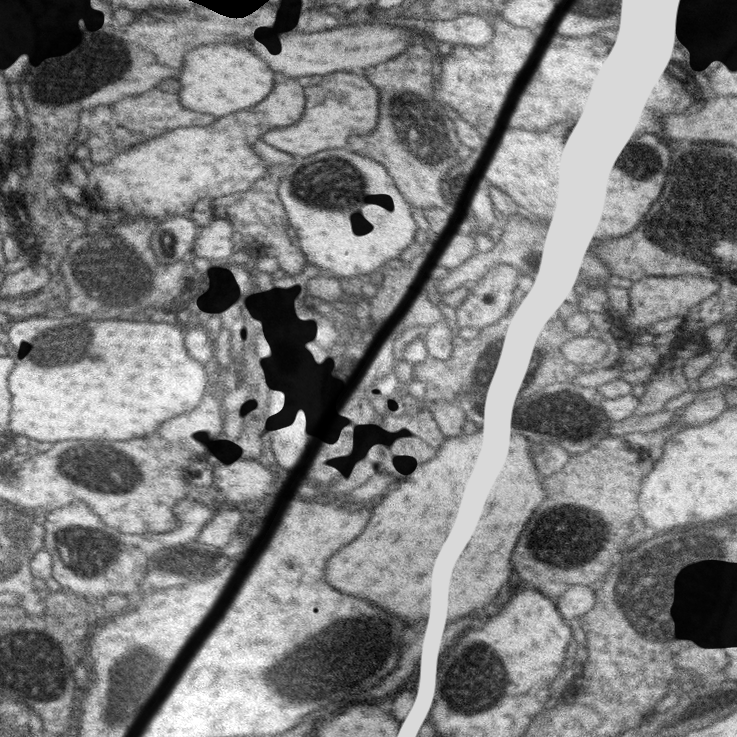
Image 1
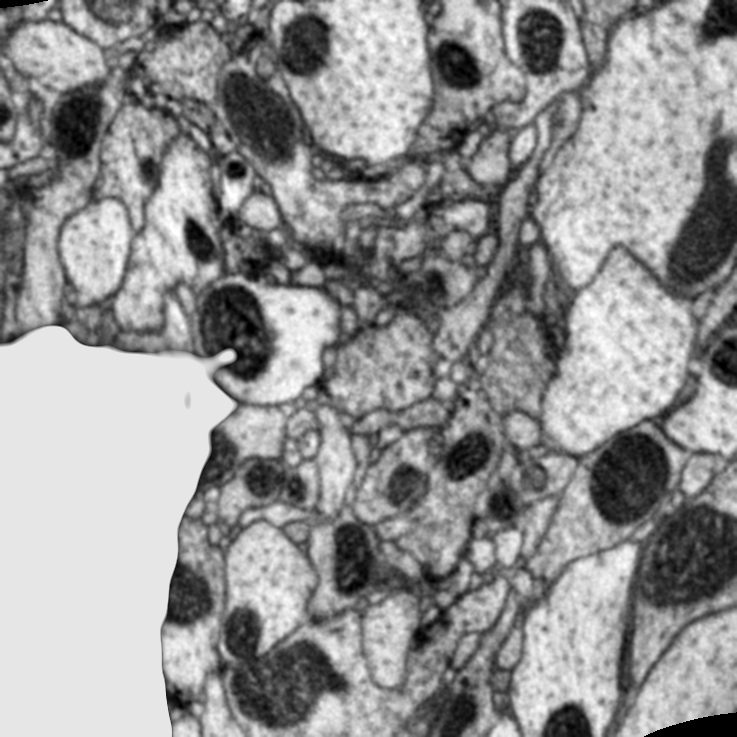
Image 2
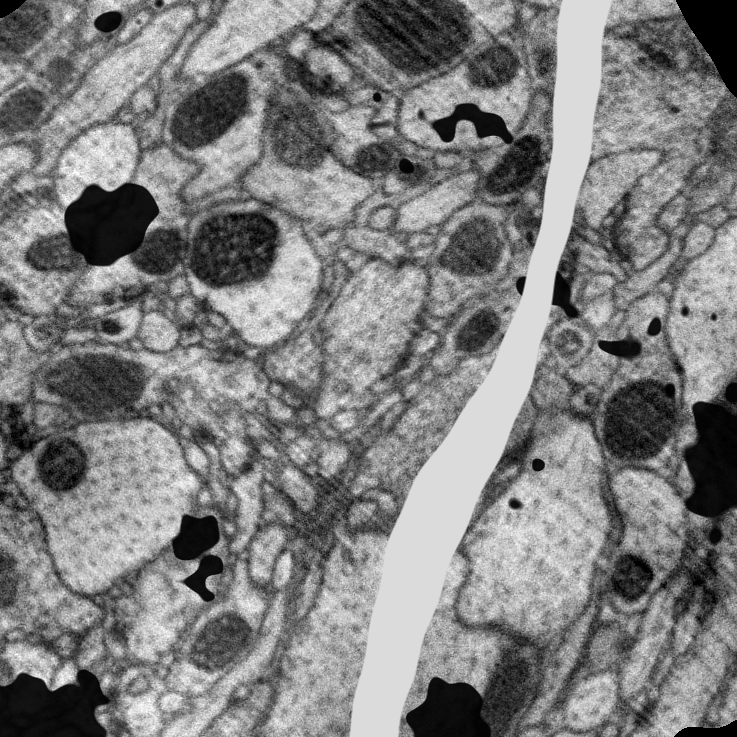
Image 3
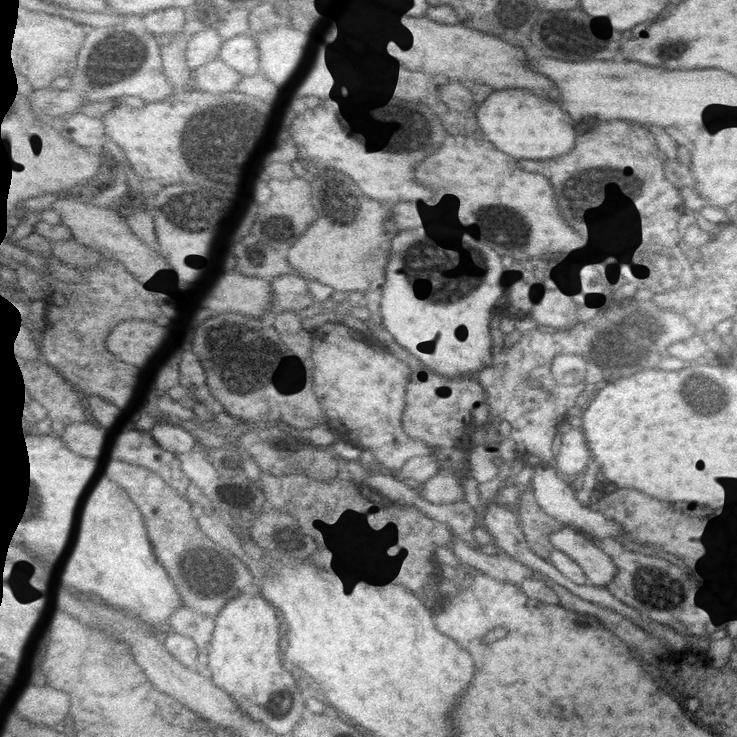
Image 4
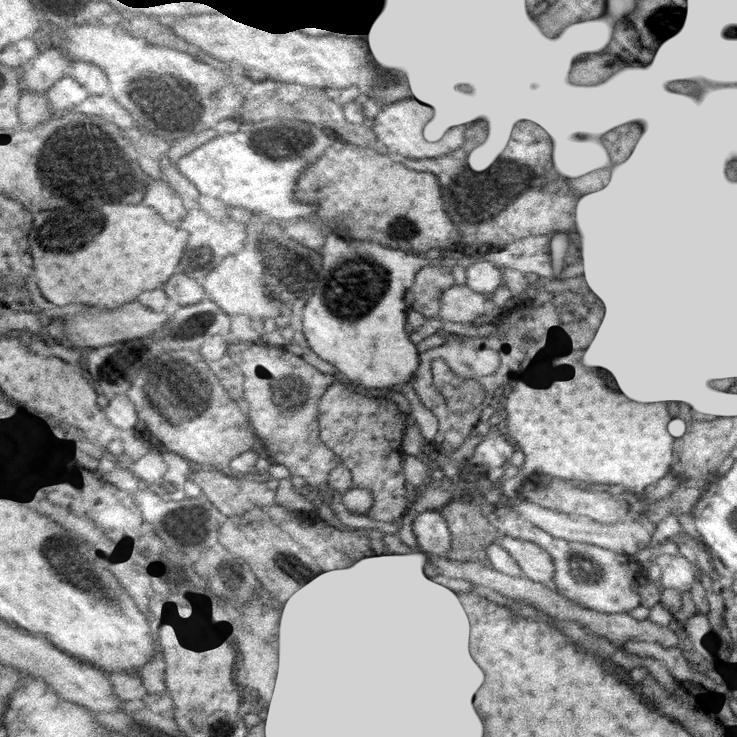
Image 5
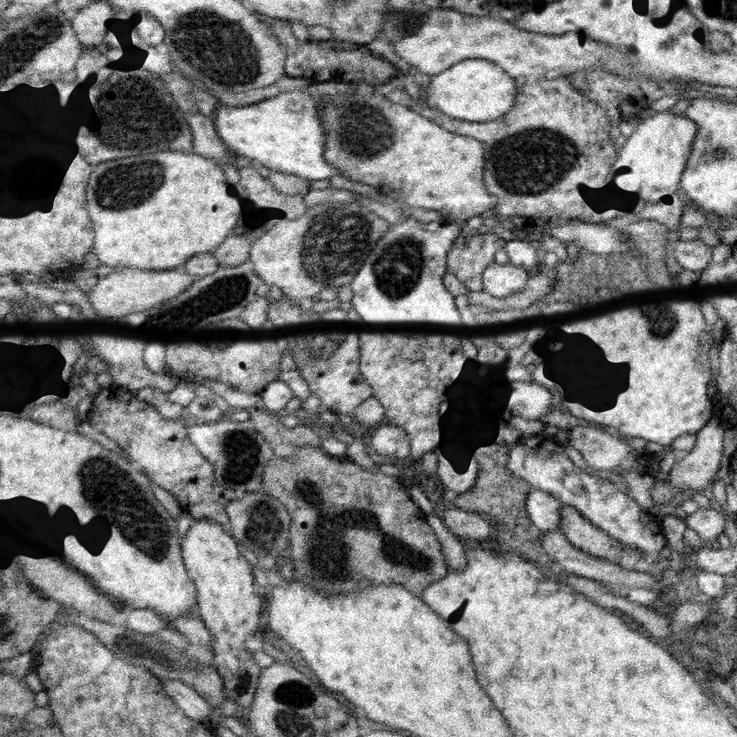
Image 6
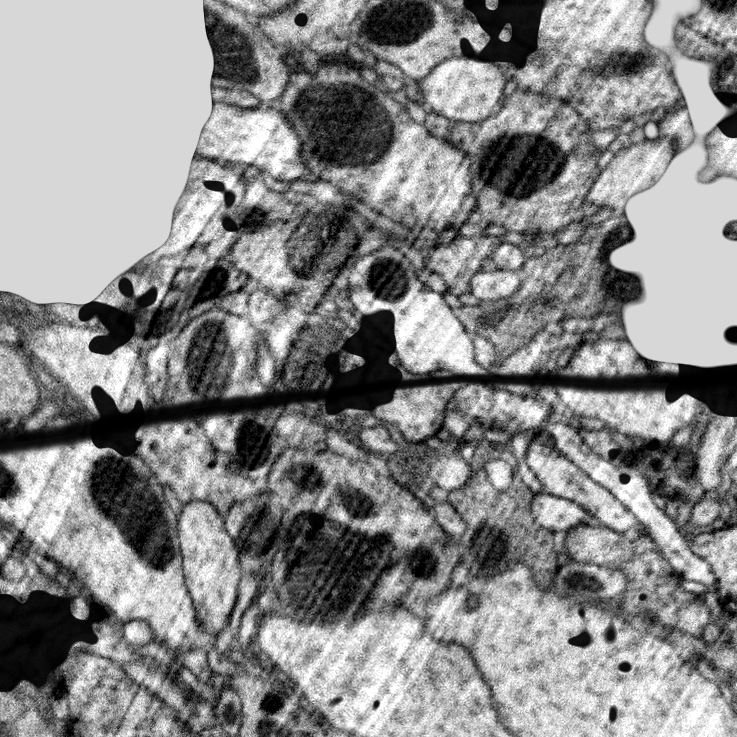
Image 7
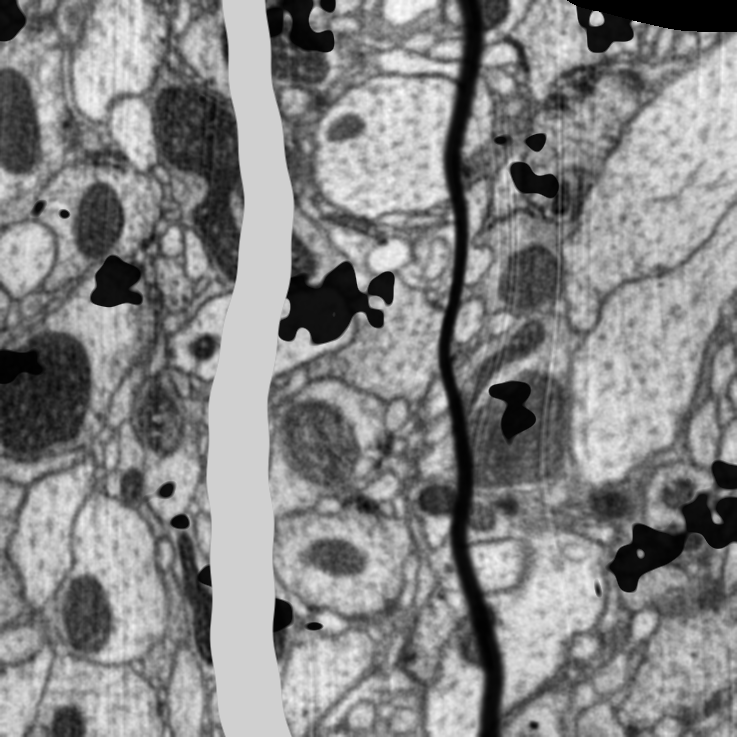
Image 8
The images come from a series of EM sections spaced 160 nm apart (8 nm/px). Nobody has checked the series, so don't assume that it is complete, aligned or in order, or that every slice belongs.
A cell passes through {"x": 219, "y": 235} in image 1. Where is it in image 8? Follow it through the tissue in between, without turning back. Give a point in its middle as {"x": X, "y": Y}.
{"x": 197, "y": 261}

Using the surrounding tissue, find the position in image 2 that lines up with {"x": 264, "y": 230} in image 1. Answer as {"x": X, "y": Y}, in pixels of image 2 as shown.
{"x": 258, "y": 259}

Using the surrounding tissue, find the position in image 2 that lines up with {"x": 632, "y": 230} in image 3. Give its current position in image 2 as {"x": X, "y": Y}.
{"x": 464, "y": 611}

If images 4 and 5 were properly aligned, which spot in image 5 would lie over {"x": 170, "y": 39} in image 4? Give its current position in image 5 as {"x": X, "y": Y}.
{"x": 29, "y": 64}

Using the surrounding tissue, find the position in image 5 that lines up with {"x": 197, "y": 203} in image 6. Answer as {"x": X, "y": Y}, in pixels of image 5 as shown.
{"x": 144, "y": 246}

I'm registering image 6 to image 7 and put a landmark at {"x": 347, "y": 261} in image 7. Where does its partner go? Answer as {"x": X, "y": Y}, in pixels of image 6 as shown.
{"x": 355, "y": 266}

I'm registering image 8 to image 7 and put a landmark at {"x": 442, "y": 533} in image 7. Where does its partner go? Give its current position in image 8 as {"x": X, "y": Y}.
{"x": 511, "y": 324}

